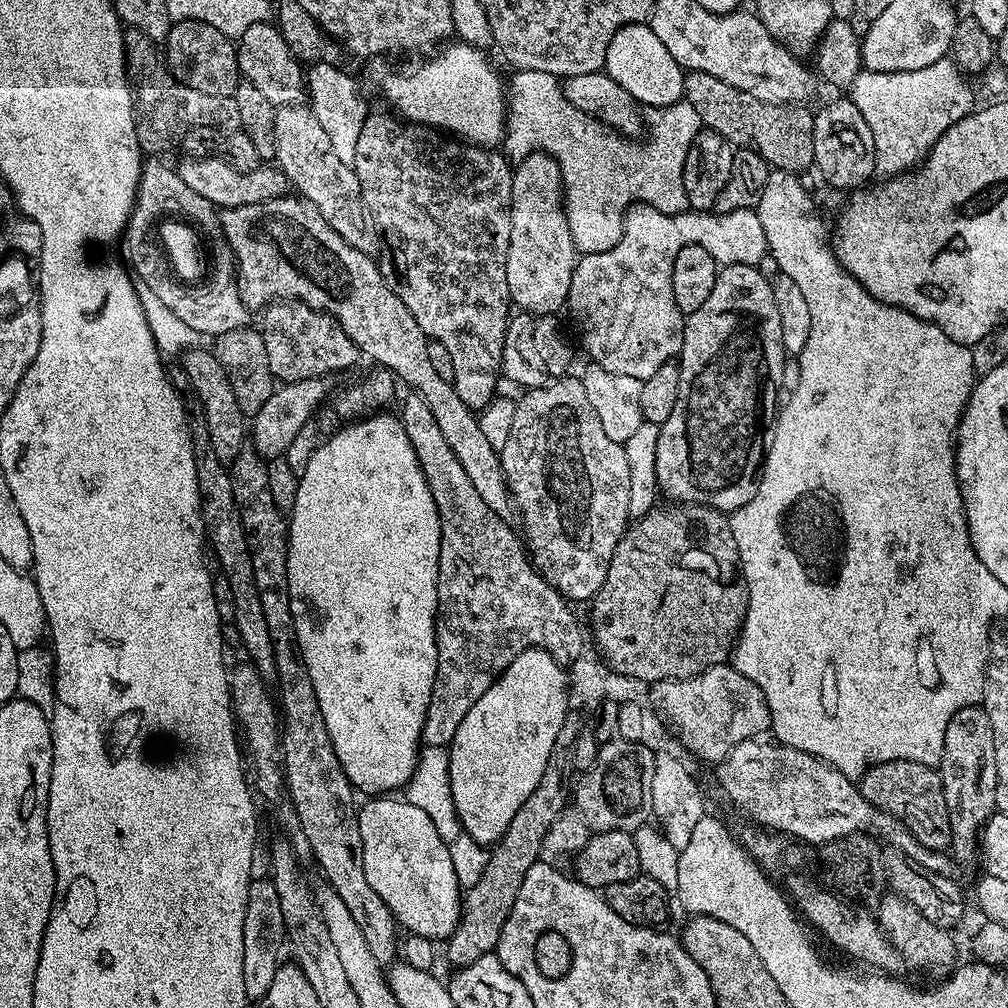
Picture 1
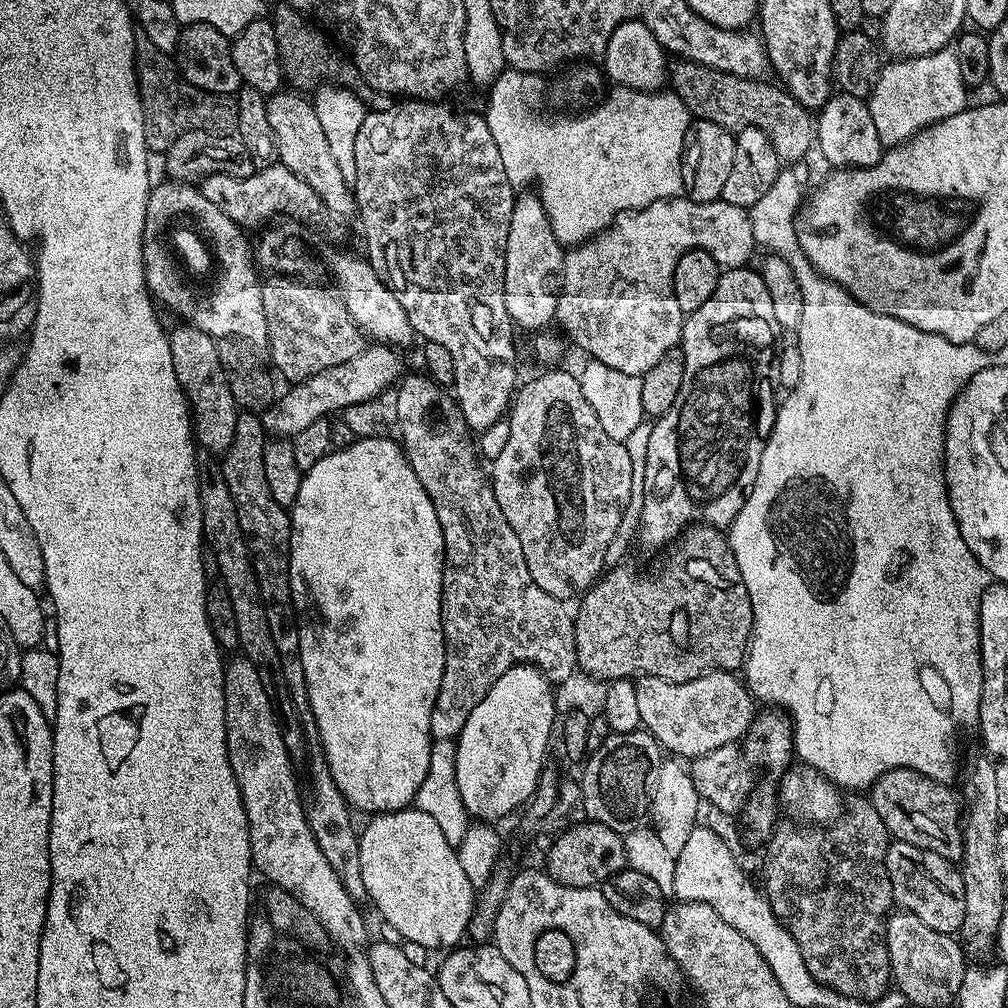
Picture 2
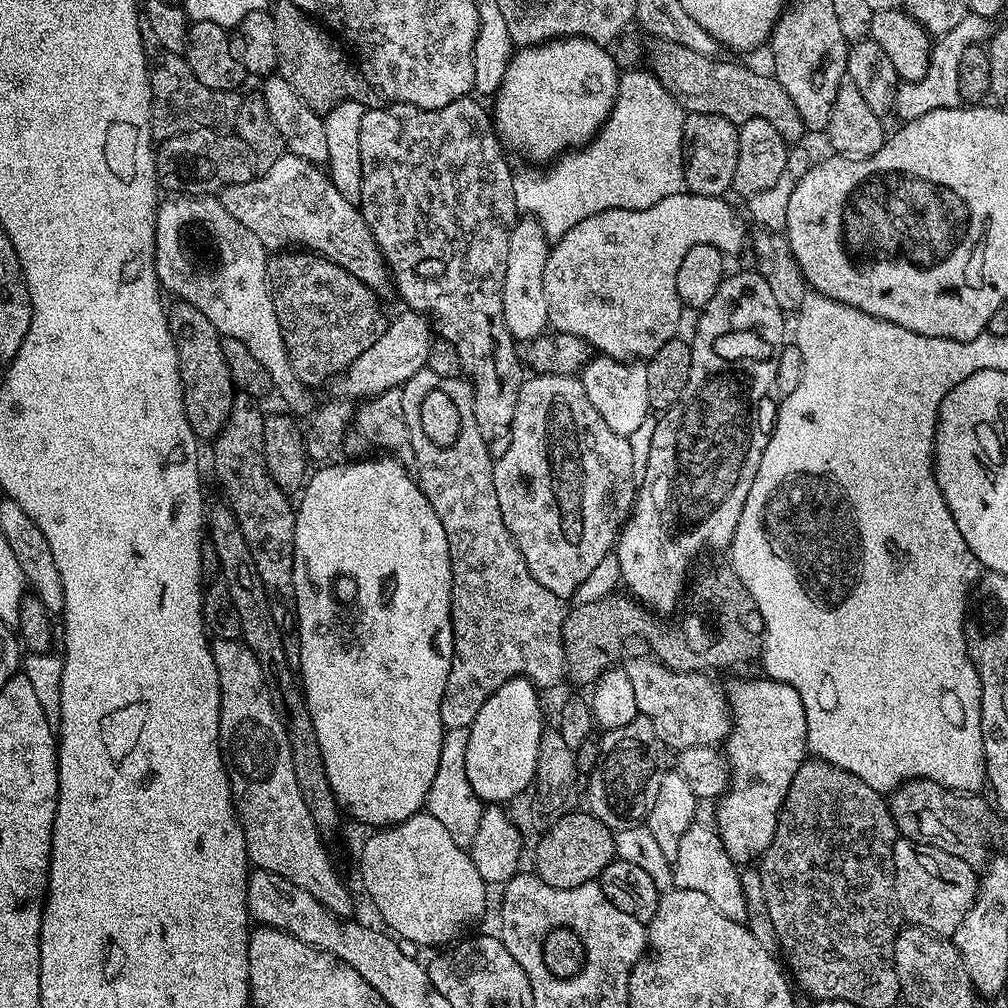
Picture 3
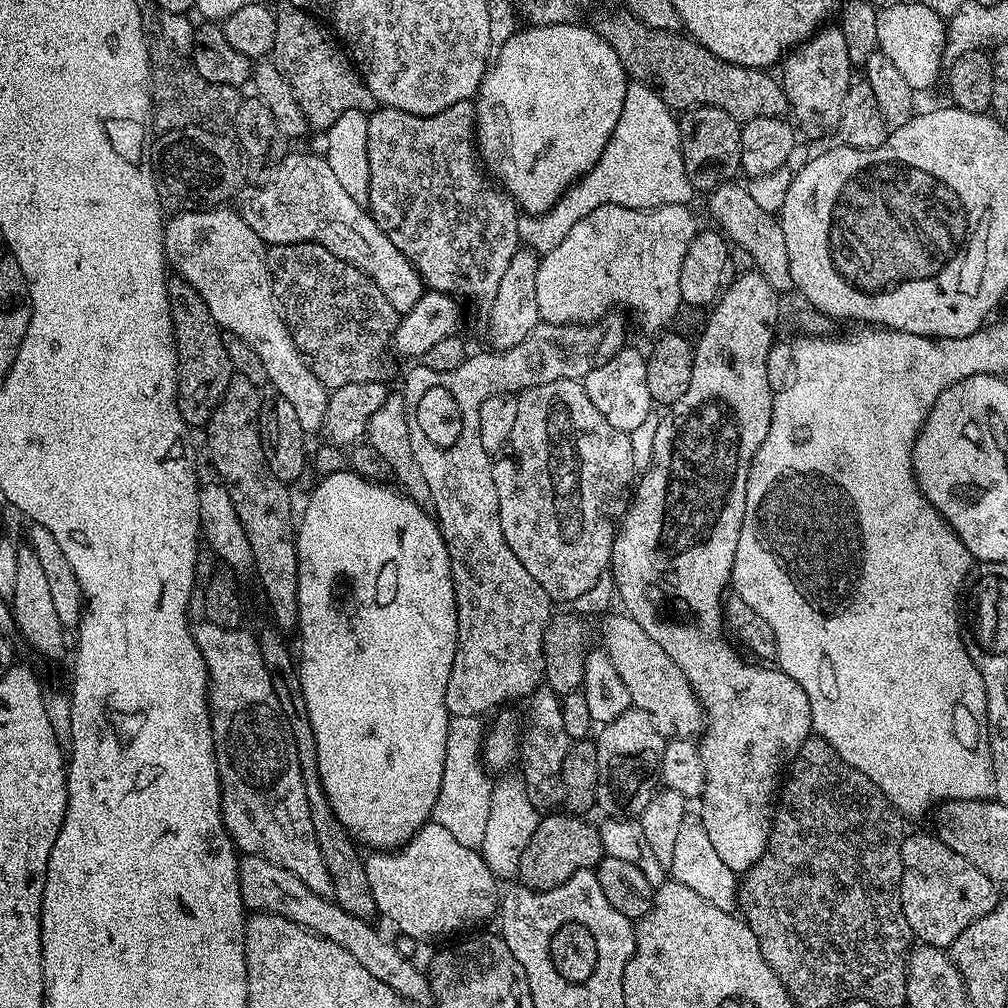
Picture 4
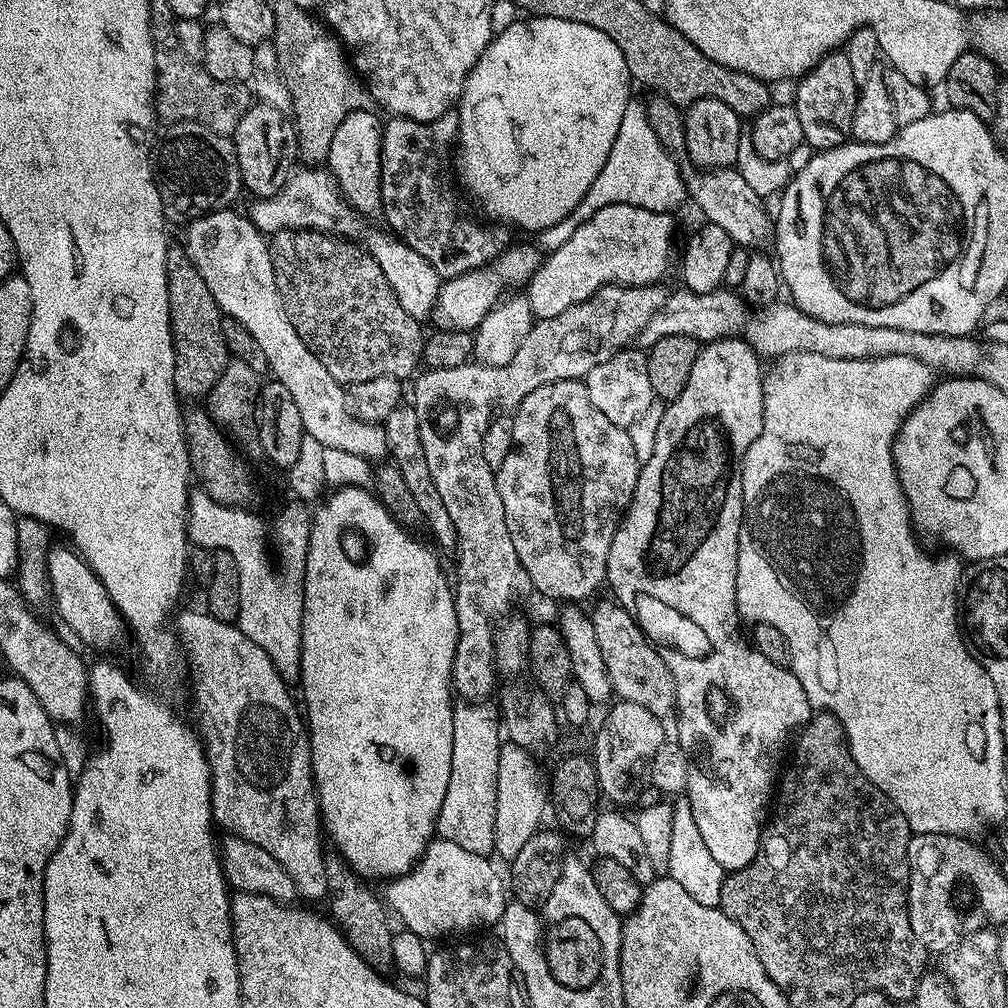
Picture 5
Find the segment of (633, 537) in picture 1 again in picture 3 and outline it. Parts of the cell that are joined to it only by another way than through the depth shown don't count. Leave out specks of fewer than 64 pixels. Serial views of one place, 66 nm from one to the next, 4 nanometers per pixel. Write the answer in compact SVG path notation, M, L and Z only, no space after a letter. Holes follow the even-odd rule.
M724 566L706 573L697 582L696 592L712 624L704 624L703 618L692 612L677 626L676 632L628 594L604 596L601 600L588 600L577 608L569 607L560 631L568 663L567 679L573 685L595 685L596 679L619 661L616 659L624 640L632 640L636 635L652 647L650 652L655 659L675 672L708 674L713 671L711 668L736 668L755 656L757 659L764 650L764 619L735 570Z

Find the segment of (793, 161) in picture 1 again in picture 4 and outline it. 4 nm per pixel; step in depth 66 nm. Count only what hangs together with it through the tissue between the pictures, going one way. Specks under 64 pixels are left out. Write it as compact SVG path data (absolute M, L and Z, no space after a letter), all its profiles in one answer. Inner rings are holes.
M627 10L602 13L594 21L594 27L603 40L610 42L610 46L614 46L614 54L618 54L629 77L641 84L649 84L673 110L691 110L702 106L714 106L718 110L726 110L726 114L730 114L730 118L741 122L754 118L787 117L789 115L790 109L784 93L784 85L777 77L775 80L771 76L773 74L771 71L747 68L726 62L722 58L710 54L710 50L706 50L696 43L691 36L681 34L679 31L654 30L650 26L646 26L646 22L639 20L634 13Z

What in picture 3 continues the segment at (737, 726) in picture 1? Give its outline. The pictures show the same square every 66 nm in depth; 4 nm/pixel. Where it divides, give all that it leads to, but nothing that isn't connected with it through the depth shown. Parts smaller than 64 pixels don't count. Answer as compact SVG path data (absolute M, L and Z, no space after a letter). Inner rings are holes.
M651 655L636 656L629 664L623 665L624 673L634 685L635 701L639 715L647 718L654 726L658 738L662 738L665 749L679 750L690 746L716 746L725 741L730 731L730 709L723 687L719 688L711 675L703 672L675 672Z

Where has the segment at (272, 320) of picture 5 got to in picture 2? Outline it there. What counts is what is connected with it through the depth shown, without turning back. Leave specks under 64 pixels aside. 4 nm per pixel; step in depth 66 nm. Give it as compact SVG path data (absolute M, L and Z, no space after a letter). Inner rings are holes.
M157 183L147 198L142 262L149 293L161 305L169 304L180 315L181 321L195 325L214 338L237 336L256 346L267 345L266 310L262 308L260 289L262 280L261 277L256 277L258 265L254 259L253 245L248 245L248 240L244 237L245 229L226 218L226 214L222 214L214 202L208 201L206 194L202 194L195 183L167 183ZM179 216L193 220L188 222L204 237L211 251L216 281L209 286L208 292L199 292L184 281L185 273L174 255L169 232L173 227L172 220Z

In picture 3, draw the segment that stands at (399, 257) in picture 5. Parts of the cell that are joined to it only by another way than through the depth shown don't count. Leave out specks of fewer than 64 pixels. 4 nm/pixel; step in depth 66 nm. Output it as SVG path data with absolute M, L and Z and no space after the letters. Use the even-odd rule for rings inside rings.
M285 151L284 155L278 158L278 162L274 162L274 166L253 175L251 180L221 188L218 199L226 214L238 218L238 222L242 222L242 226L246 226L246 230L250 230L250 234L254 234L254 238L258 238L264 248L288 250L293 246L303 246L354 274L354 278L358 278L366 287L372 289L377 297L393 295L394 281L388 264L378 250L359 207L342 198L342 194L338 194L332 184L332 177L321 165L311 164L306 158L298 158L293 152Z

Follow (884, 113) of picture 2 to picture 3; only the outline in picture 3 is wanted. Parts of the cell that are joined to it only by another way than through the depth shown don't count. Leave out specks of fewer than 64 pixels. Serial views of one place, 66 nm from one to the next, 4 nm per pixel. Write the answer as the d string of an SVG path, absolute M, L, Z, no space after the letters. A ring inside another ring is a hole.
M969 11L967 16L933 43L932 54L928 58L928 69L922 78L901 83L896 89L895 115L900 115L901 121L917 120L922 114L930 114L935 108L955 108L961 103L958 90L958 62L962 62L965 48L979 45L992 39L994 24L989 17L979 16Z

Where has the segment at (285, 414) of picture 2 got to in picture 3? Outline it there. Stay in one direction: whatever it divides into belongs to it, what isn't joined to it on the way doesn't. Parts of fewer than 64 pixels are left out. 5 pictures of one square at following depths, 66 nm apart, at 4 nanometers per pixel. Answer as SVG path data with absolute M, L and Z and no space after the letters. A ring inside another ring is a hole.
M404 310L393 324L391 321L385 327L383 334L366 351L358 354L358 358L354 358L354 362L350 362L350 366L346 366L339 376L331 381L331 395L336 398L371 398L380 396L391 388L400 388L426 367L433 339L434 329L429 317Z

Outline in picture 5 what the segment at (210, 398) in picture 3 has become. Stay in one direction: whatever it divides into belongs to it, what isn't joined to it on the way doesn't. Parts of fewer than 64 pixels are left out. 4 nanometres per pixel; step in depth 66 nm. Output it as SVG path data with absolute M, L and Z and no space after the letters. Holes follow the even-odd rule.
M172 246L168 250L168 301L176 355L176 391L185 401L207 397L218 378L222 378L230 353L222 334L222 313L218 302L214 302L210 286L202 282L202 274L198 274L187 251L180 246Z

